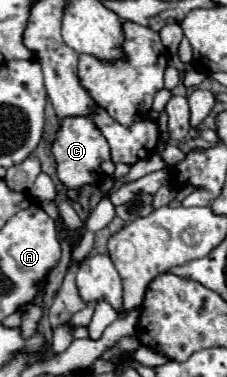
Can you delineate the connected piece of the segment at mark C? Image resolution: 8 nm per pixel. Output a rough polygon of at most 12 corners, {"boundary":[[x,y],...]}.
{"boundary":[[68,116],[52,142],[66,198],[102,182],[110,146],[90,116]]}

